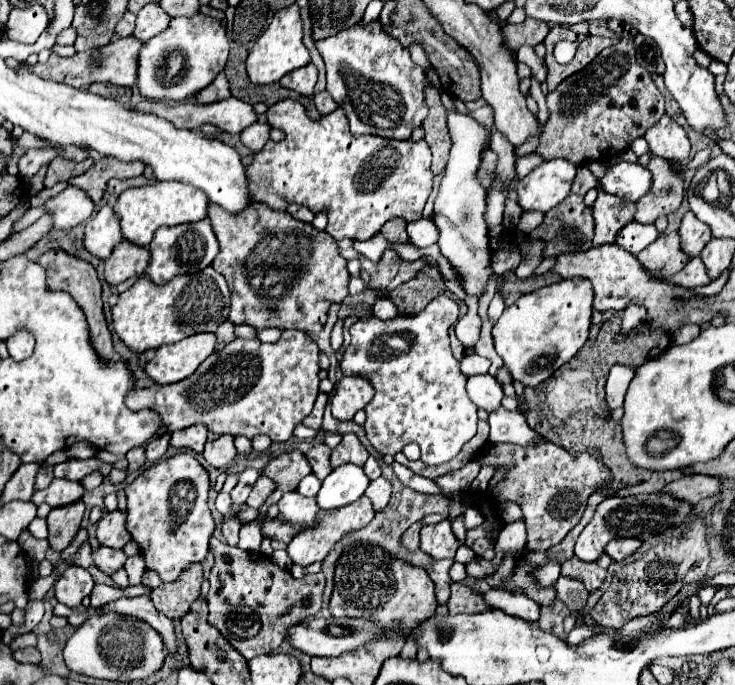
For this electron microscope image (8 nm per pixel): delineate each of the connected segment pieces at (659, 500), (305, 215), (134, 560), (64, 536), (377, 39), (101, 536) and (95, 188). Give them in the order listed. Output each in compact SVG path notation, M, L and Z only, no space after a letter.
M653 492L653 494L637 494L637 496L609 496L605 498L597 510L593 520L583 528L575 542L575 556L587 562L597 560L603 552L609 540L615 538L637 538L637 540L651 540L657 534L673 528L683 526L693 516L693 504L675 498L669 492Z
M289 204L287 212L289 212L293 218L297 218L297 220L305 220L305 222L311 222L313 216L315 216L315 214L313 214L307 206L303 206L303 204Z
M137 554L137 556L127 558L125 570L127 570L127 576L129 576L129 584L139 584L141 576L145 572L145 560L143 560L143 556Z
M77 500L73 504L67 504L65 508L53 508L47 516L49 524L49 544L55 550L65 550L71 540L77 536L81 528L81 520L85 514L85 504L83 500Z
M379 20L355 24L337 36L317 40L327 66L327 90L333 100L347 112L351 132L375 134L383 138L411 138L411 130L421 126L429 108L425 104L423 86L425 70L411 60L409 48L391 38Z
M125 510L105 512L103 518L97 524L97 540L103 546L123 548L131 540L125 522L127 522L127 512Z
M99 158L85 174L71 178L69 184L83 188L97 204L105 192L105 184L109 178L133 178L133 176L141 176L143 170L145 170L145 164L141 164L139 160L121 162L115 158Z

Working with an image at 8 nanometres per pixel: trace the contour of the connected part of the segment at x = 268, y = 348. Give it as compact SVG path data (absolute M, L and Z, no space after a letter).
M283 330L283 336L273 344L263 344L259 340L235 338L231 344L225 344L223 350L213 352L189 380L181 380L177 384L153 384L151 388L137 388L127 396L127 406L131 410L153 408L161 414L163 424L169 432L205 424L211 432L223 436L247 436L253 438L257 434L269 436L273 442L287 442L293 436L293 430L301 420L313 410L313 404L319 394L319 346L299 330Z

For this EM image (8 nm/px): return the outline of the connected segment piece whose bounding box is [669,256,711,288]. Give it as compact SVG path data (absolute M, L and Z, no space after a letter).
M697 256L697 258L691 258L689 264L687 264L681 272L673 274L673 276L669 278L669 282L681 284L681 286L685 286L685 288L699 288L699 286L707 286L707 284L711 282L711 278L709 278L709 274L707 274L705 264L703 264L703 262L699 260L699 256Z

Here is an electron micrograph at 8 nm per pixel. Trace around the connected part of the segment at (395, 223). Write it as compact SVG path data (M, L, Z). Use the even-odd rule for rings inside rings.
M393 218L391 222L387 222L383 228L381 228L381 234L385 236L390 243L409 243L409 238L406 232L407 222L401 220L401 218Z

